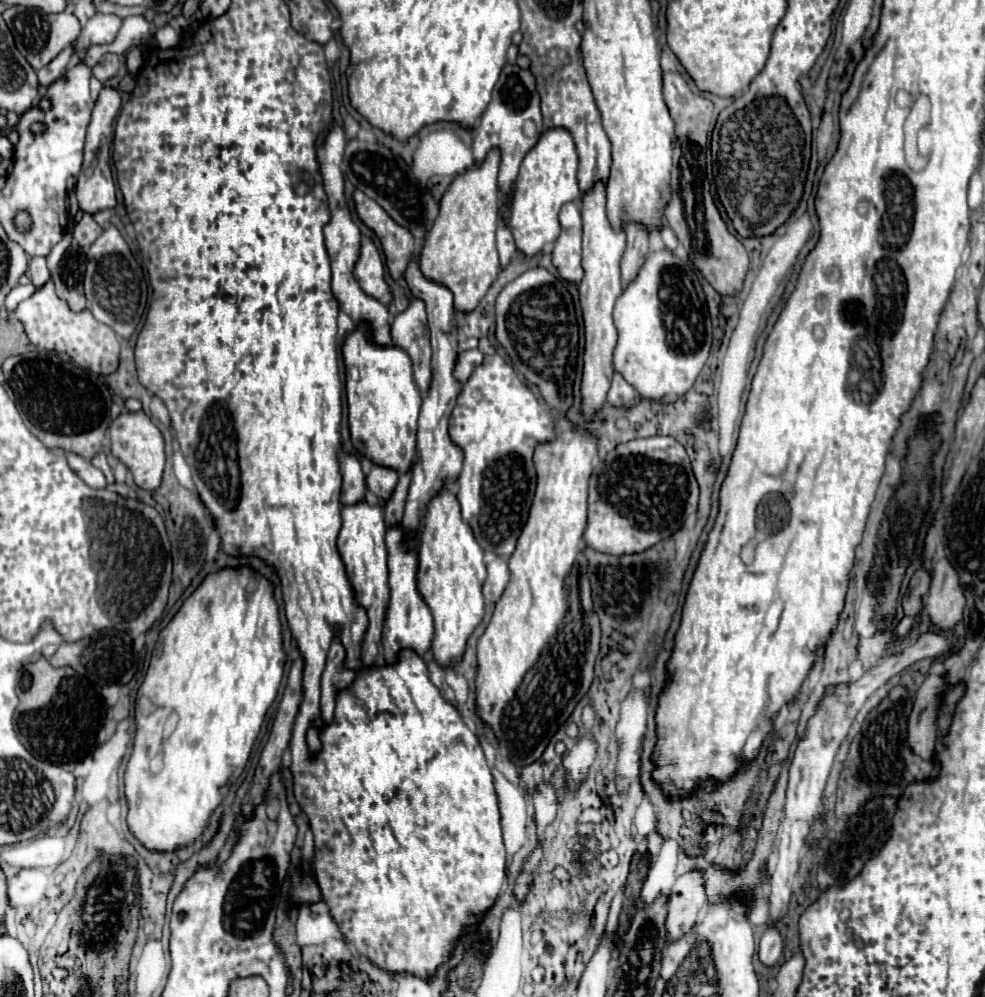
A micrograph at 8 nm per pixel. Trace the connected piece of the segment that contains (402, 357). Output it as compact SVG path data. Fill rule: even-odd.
M368 324L348 334L342 354L346 364L348 426L352 444L372 464L392 468L400 474L410 470L416 454L416 422L420 412L420 392L412 376L412 362L402 348L376 346L368 340Z

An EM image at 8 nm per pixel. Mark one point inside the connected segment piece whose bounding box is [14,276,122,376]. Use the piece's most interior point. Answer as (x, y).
(50, 324)

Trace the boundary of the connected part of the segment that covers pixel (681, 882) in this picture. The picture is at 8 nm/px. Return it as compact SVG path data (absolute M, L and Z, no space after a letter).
M694 868L678 876L670 900L668 900L668 918L666 932L672 940L684 936L698 920L698 914L706 906L706 874L700 868Z

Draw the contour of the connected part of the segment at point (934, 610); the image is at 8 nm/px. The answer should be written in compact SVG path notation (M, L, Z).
M946 558L936 560L930 592L926 598L926 612L930 620L940 628L952 628L962 620L964 604L966 598L958 572Z

